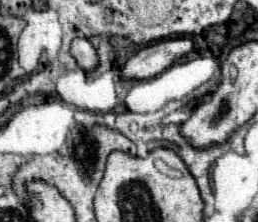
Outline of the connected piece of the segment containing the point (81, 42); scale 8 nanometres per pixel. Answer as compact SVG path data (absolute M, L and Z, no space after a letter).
M75 38L73 44L71 44L71 56L77 60L77 64L85 70L85 72L91 72L99 66L99 56L93 48L93 44L85 38Z

